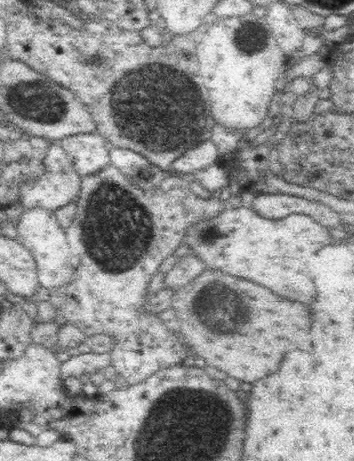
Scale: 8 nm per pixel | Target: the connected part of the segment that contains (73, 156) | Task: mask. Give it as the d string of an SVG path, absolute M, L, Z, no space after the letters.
M97 132L67 136L61 140L61 145L62 148L66 146L73 168L81 178L111 164L110 147Z

